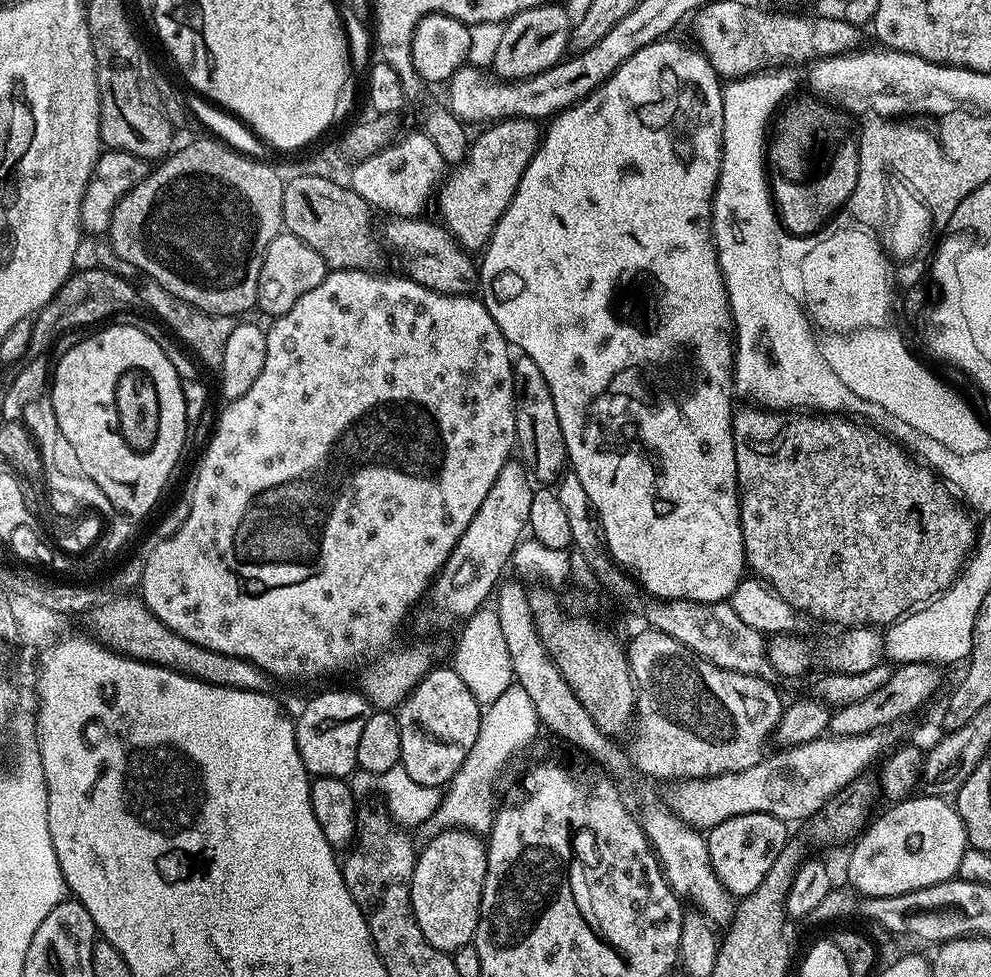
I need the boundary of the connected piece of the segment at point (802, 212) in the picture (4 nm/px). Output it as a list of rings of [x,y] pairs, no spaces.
[[[851,136],[841,138],[826,161],[826,172],[812,182],[790,180],[781,176],[771,181],[770,191],[777,218],[792,235],[808,236],[816,232],[830,217],[845,207],[852,197],[855,183],[858,182],[859,141]]]

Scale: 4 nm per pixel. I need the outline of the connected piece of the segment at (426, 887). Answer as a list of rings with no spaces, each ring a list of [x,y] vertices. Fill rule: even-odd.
[[[446,828],[437,831],[435,835],[437,836],[425,848],[419,849],[416,865],[412,871],[410,898],[412,899],[414,918],[426,938],[426,942],[438,950],[451,954],[457,948],[473,943],[476,935],[486,866],[488,865],[488,850],[485,841],[467,828]]]

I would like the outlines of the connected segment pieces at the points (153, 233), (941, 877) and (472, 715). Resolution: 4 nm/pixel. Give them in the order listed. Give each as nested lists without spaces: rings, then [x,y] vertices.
[[[195,138],[183,146],[177,147],[167,159],[160,163],[164,162],[165,164],[160,164],[157,168],[155,165],[149,171],[145,180],[138,182],[138,186],[134,186],[134,190],[130,190],[121,198],[120,204],[114,210],[106,236],[115,252],[115,257],[130,262],[131,265],[136,267],[137,273],[143,274],[145,272],[143,275],[147,279],[158,282],[158,286],[162,286],[182,302],[186,302],[203,312],[218,314],[219,316],[239,317],[240,312],[253,311],[256,308],[258,274],[262,270],[266,246],[270,246],[270,242],[274,242],[274,238],[280,235],[284,228],[282,194],[284,193],[285,177],[283,175],[279,176],[270,165],[263,164],[265,162],[263,159],[233,151],[227,144],[221,143],[220,140],[215,138]]]
[[[919,794],[913,795],[911,798],[893,803],[888,806],[888,809],[877,818],[876,821],[869,823],[867,827],[859,833],[857,843],[852,848],[852,857],[848,860],[848,878],[847,883],[857,889],[861,897],[869,896],[893,896],[894,894],[906,894],[910,890],[922,890],[926,886],[934,886],[938,882],[946,882],[953,879],[960,871],[960,863],[962,862],[962,854],[970,847],[968,835],[964,829],[964,823],[960,817],[960,813],[955,807],[943,796],[922,796]]]
[[[433,667],[424,673],[418,686],[395,709],[398,730],[402,730],[400,763],[406,774],[422,786],[440,788],[451,781],[466,761],[478,737],[482,706],[466,690],[466,682],[458,678],[456,669]]]

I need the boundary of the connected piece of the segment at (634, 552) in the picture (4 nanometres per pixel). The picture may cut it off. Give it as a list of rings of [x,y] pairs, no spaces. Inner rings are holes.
[[[665,38],[655,40],[650,46],[642,46],[638,54],[626,58],[618,70],[614,70],[607,82],[598,86],[586,99],[557,112],[547,121],[548,129],[543,129],[540,144],[536,147],[536,153],[530,158],[530,164],[522,174],[522,182],[518,182],[518,190],[514,190],[514,198],[510,206],[506,206],[506,214],[498,222],[494,234],[488,239],[488,247],[483,249],[482,257],[478,264],[478,292],[482,297],[486,310],[494,322],[498,322],[498,330],[506,337],[513,349],[519,350],[523,355],[534,358],[534,363],[542,370],[546,382],[550,385],[550,394],[554,394],[554,410],[558,410],[558,422],[562,426],[562,438],[566,442],[570,470],[578,474],[578,479],[586,489],[586,498],[590,498],[592,511],[598,521],[599,531],[602,533],[603,543],[609,557],[617,560],[619,567],[637,585],[640,584],[657,601],[668,600],[693,600],[701,604],[710,602],[718,604],[727,601],[732,592],[739,586],[746,576],[746,561],[744,558],[744,539],[742,538],[742,526],[740,525],[740,498],[742,491],[736,483],[736,447],[734,446],[734,434],[732,433],[732,417],[734,407],[734,381],[732,379],[732,366],[734,363],[734,332],[732,311],[728,308],[728,291],[722,278],[720,263],[716,257],[716,242],[712,238],[712,199],[716,196],[716,183],[720,177],[720,159],[722,158],[722,130],[724,129],[724,89],[721,77],[716,75],[714,66],[709,62],[699,47],[691,48],[680,40]]]

